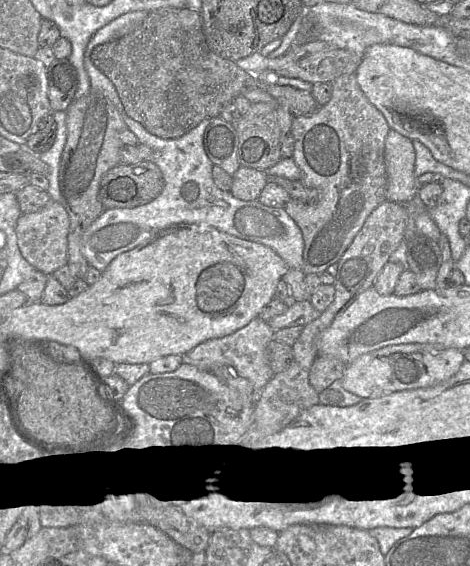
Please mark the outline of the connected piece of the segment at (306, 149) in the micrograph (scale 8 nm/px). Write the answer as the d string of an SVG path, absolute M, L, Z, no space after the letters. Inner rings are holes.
M355 73L340 76L331 85L333 94L329 102L314 113L294 116L292 122L292 158L301 170L300 180L320 193L315 204L291 198L284 206L303 235L304 275L321 274L337 263L367 217L386 200L384 150L391 128L361 90Z

